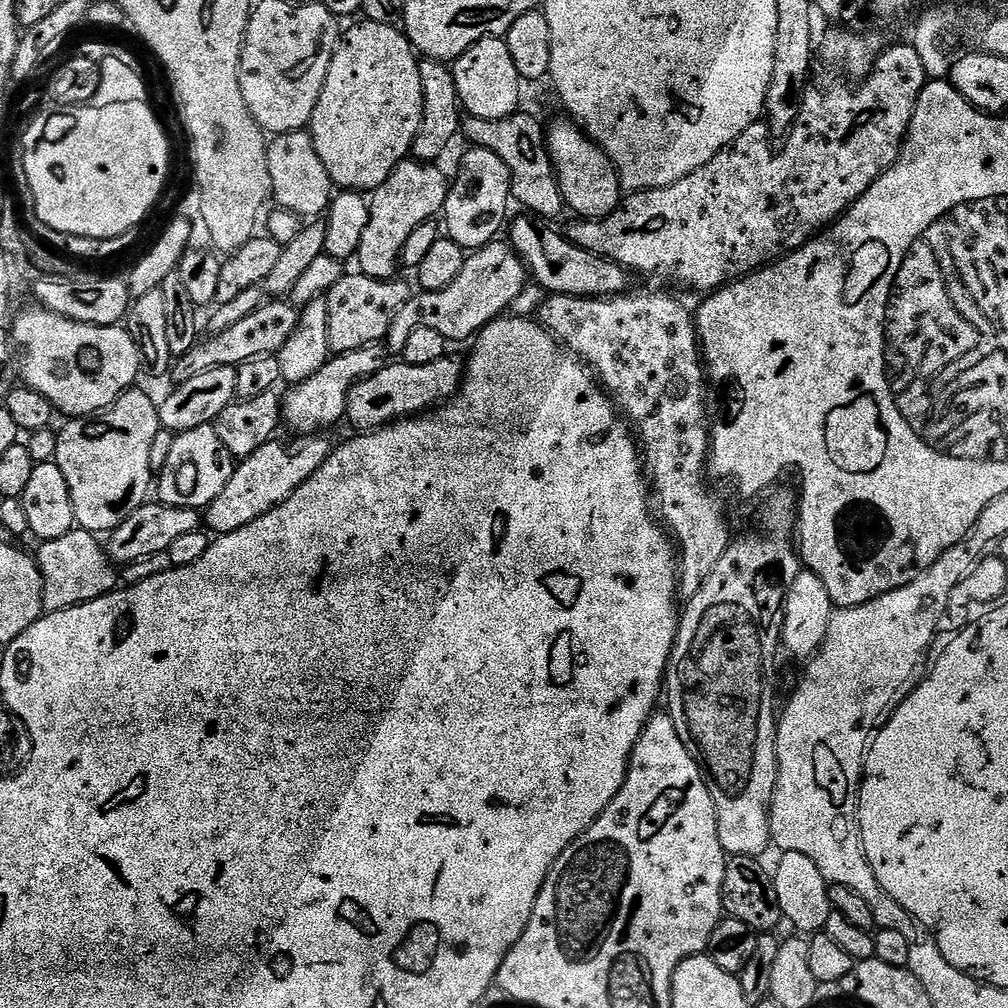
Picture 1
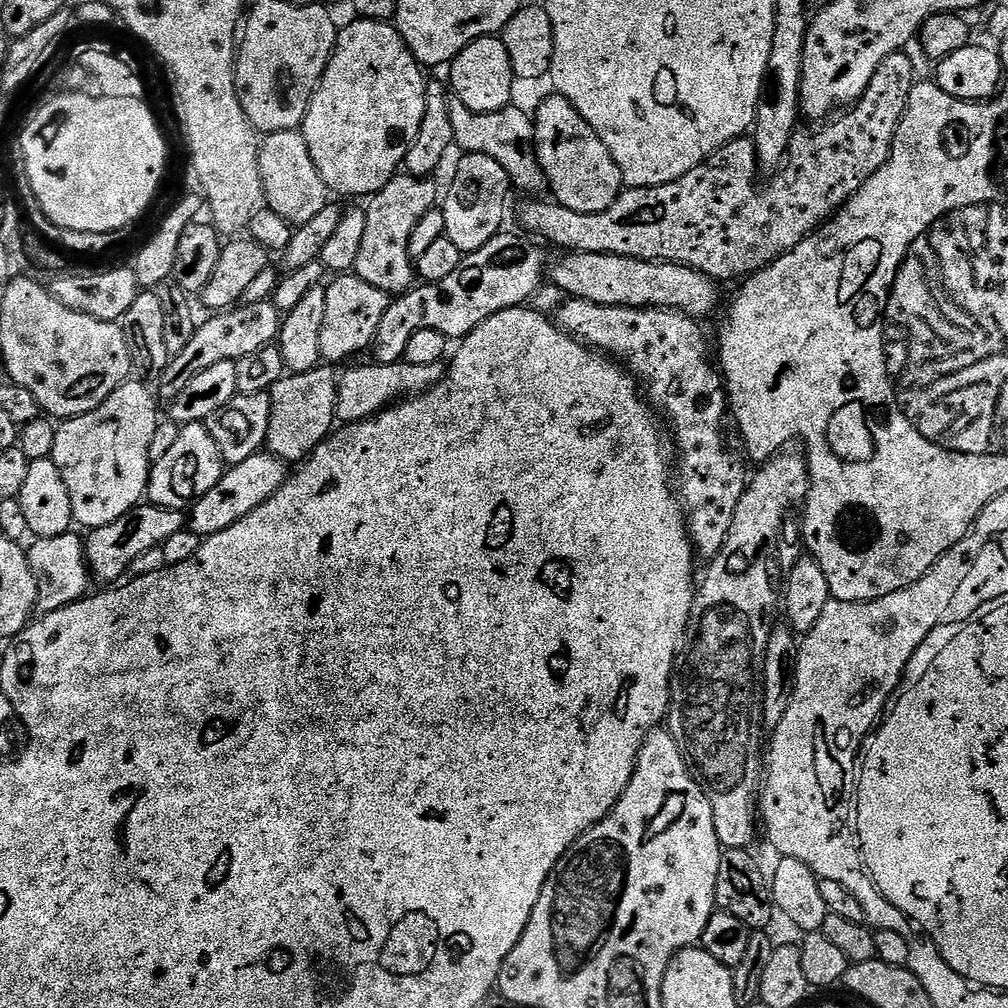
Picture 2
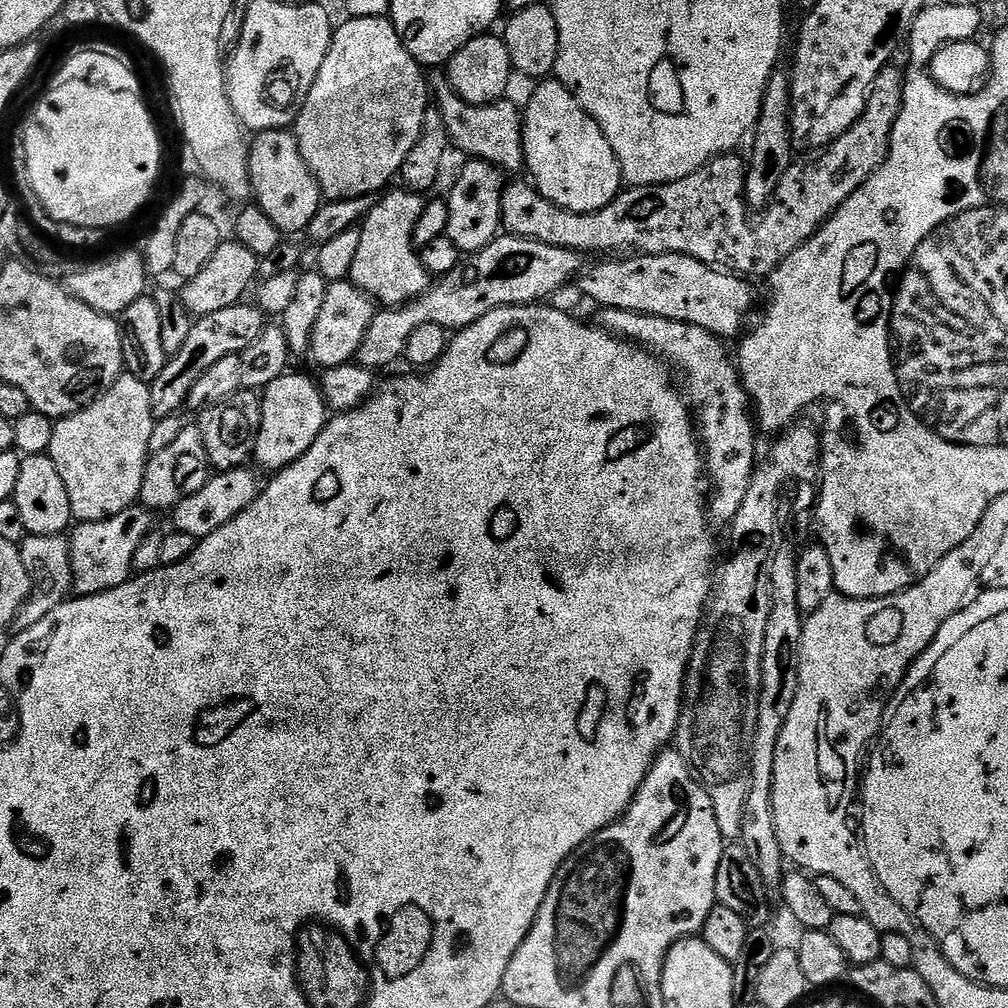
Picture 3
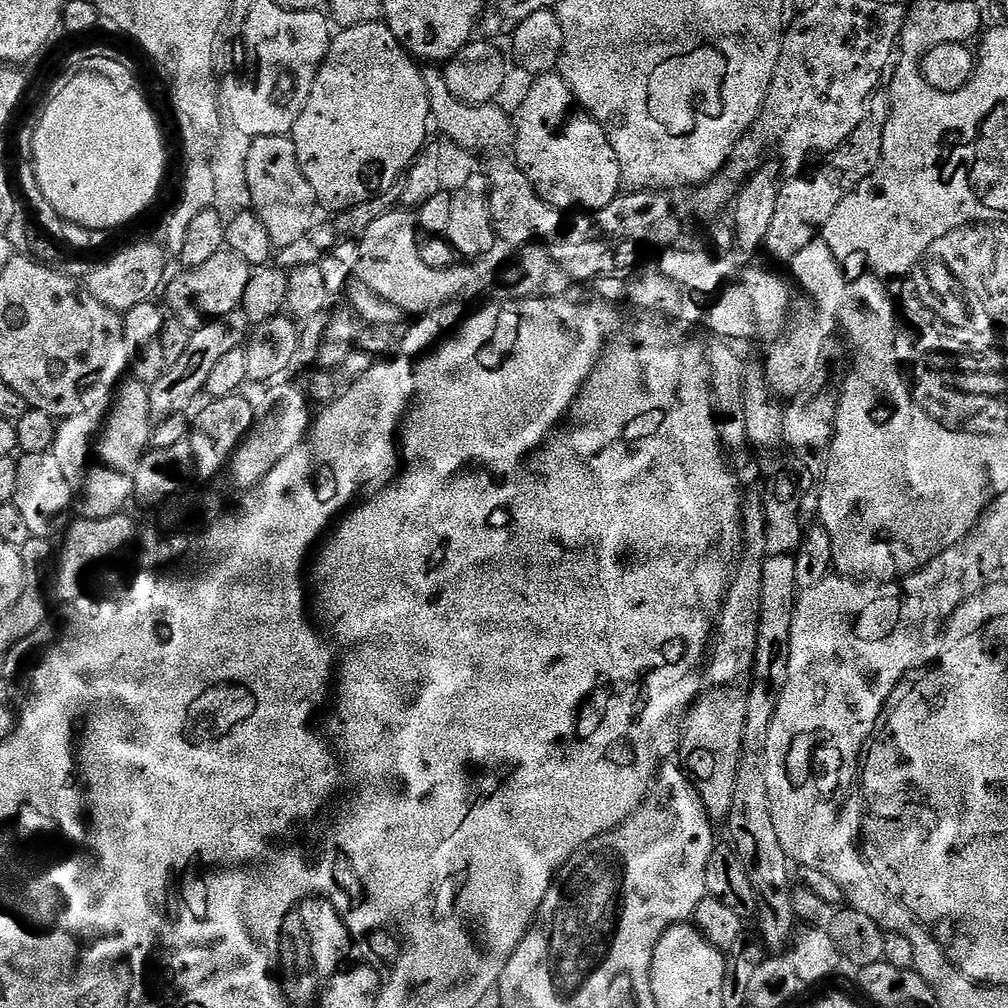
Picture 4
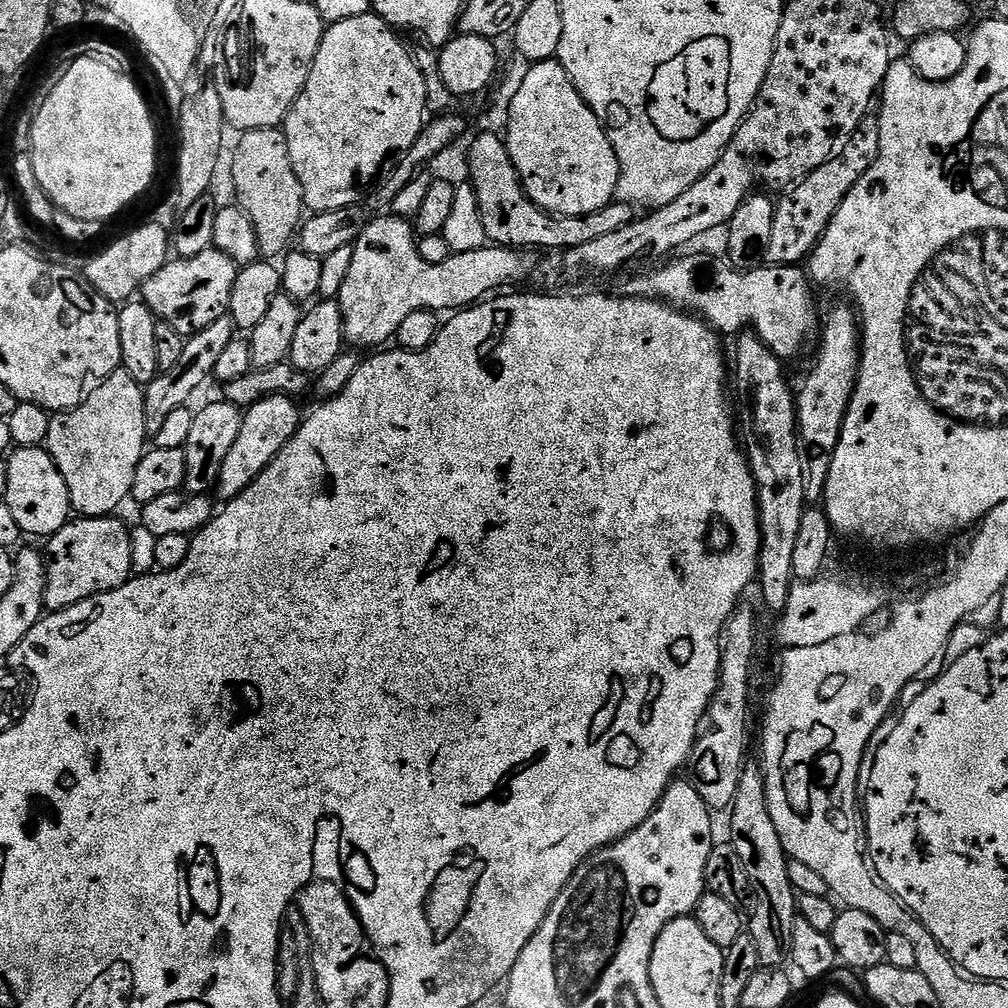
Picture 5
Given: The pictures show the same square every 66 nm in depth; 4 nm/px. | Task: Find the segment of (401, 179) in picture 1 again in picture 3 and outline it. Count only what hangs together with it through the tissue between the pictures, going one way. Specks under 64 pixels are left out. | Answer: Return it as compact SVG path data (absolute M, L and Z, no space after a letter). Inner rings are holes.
M385 191L362 221L358 254L354 257L350 277L357 288L380 306L408 304L430 286L428 271L422 266L420 253L412 242L414 226L426 203L425 197L419 192L392 191Z

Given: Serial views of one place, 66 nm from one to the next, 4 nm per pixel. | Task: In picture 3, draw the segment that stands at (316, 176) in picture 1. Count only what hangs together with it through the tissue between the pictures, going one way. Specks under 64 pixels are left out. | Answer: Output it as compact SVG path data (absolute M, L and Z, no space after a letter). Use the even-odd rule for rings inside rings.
M291 131L262 132L251 141L248 149L248 177L252 183L251 195L254 200L256 196L255 203L266 214L266 218L278 226L280 233L303 233L307 230L314 214L318 214L322 193Z

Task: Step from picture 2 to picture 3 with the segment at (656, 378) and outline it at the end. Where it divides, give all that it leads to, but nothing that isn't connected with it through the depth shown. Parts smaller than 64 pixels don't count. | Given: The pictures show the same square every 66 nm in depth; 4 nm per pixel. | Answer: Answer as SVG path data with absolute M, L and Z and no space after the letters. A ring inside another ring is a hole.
M605 308L599 314L598 324L604 331L659 354L677 373L680 371L684 375L682 392L694 413L707 479L710 484L712 479L716 487L716 493L707 497L706 512L713 525L731 525L750 490L752 476L758 467L758 428L754 423L754 412L740 377L740 369L733 361L732 364L728 361L725 341L702 326L670 318L647 316L617 308Z

